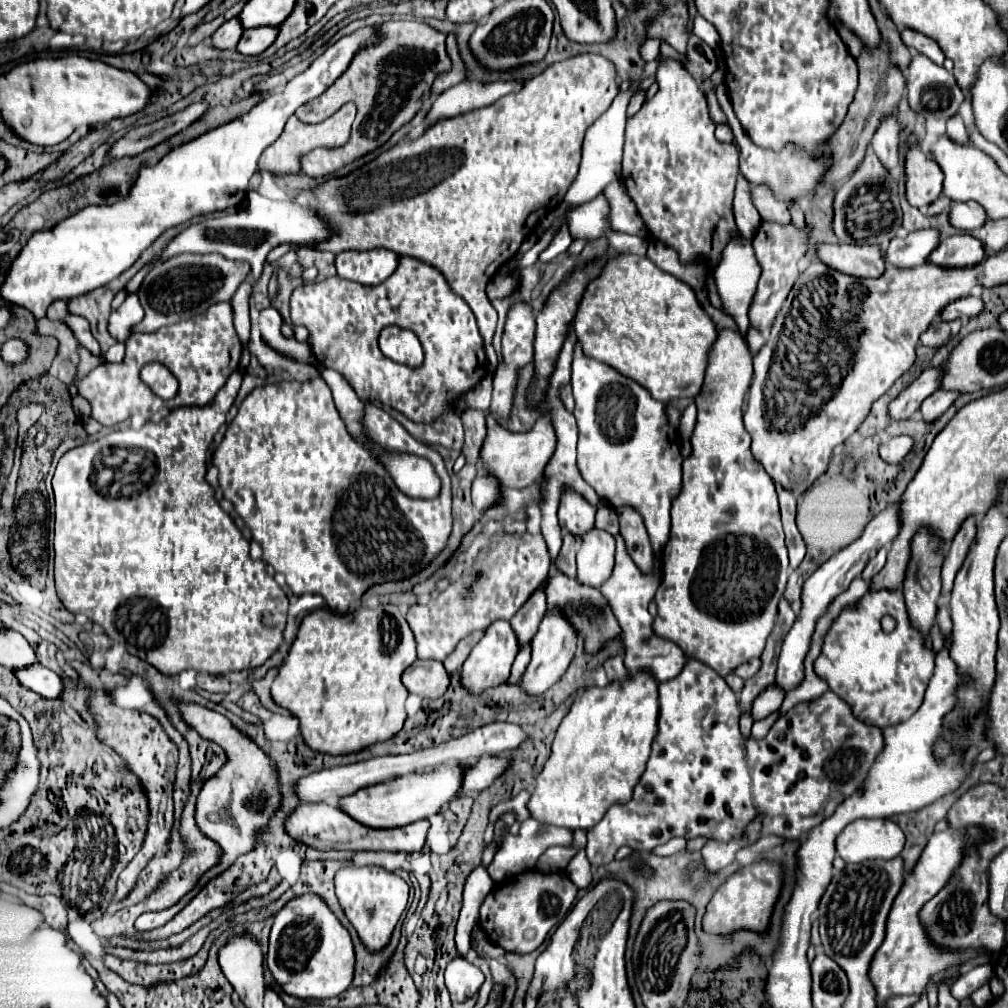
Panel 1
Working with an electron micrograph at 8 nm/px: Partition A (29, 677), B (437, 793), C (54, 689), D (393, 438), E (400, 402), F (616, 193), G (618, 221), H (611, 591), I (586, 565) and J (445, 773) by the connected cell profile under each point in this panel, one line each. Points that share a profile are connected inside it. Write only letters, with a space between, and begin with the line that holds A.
A C
B J
D
E
F G
H
I

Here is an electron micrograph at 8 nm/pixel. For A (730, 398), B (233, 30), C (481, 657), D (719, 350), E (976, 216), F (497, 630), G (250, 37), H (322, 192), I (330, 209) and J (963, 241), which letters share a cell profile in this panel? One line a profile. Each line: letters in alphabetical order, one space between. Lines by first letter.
A D
B
C F
E
G
H I
J

